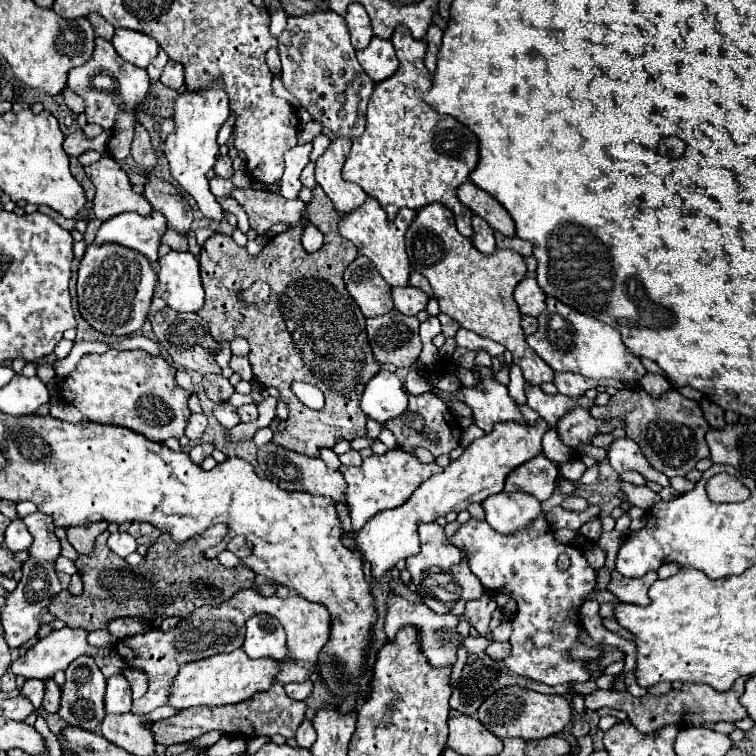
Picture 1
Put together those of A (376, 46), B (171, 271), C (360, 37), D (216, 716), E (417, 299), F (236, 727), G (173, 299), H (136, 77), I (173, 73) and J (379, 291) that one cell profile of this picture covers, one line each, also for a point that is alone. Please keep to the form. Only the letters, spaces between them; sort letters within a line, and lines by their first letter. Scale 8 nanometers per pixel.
A
B G
C
D F
E
H
I
J

